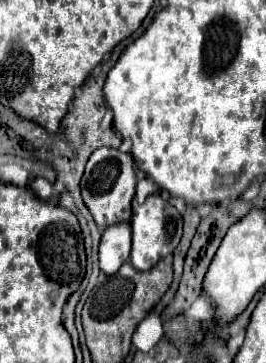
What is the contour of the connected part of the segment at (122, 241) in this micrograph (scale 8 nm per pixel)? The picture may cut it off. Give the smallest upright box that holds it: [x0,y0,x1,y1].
[99,224,131,274]

